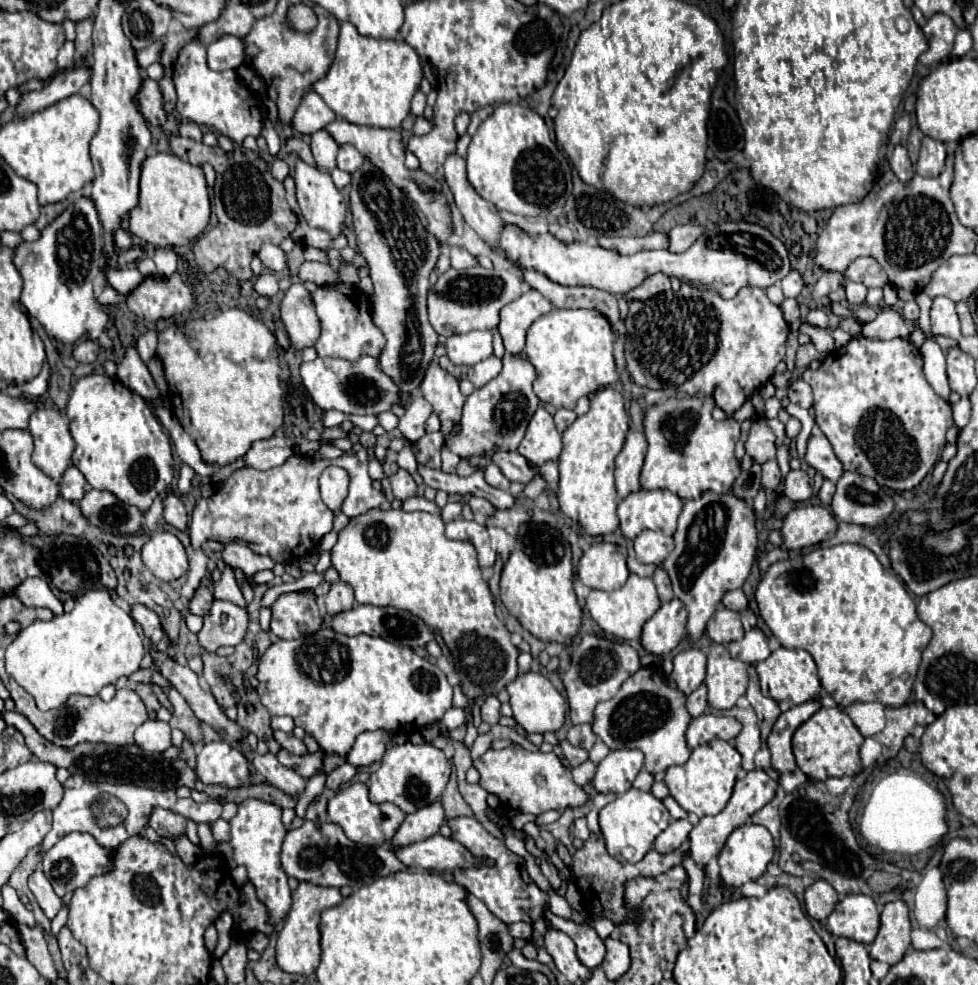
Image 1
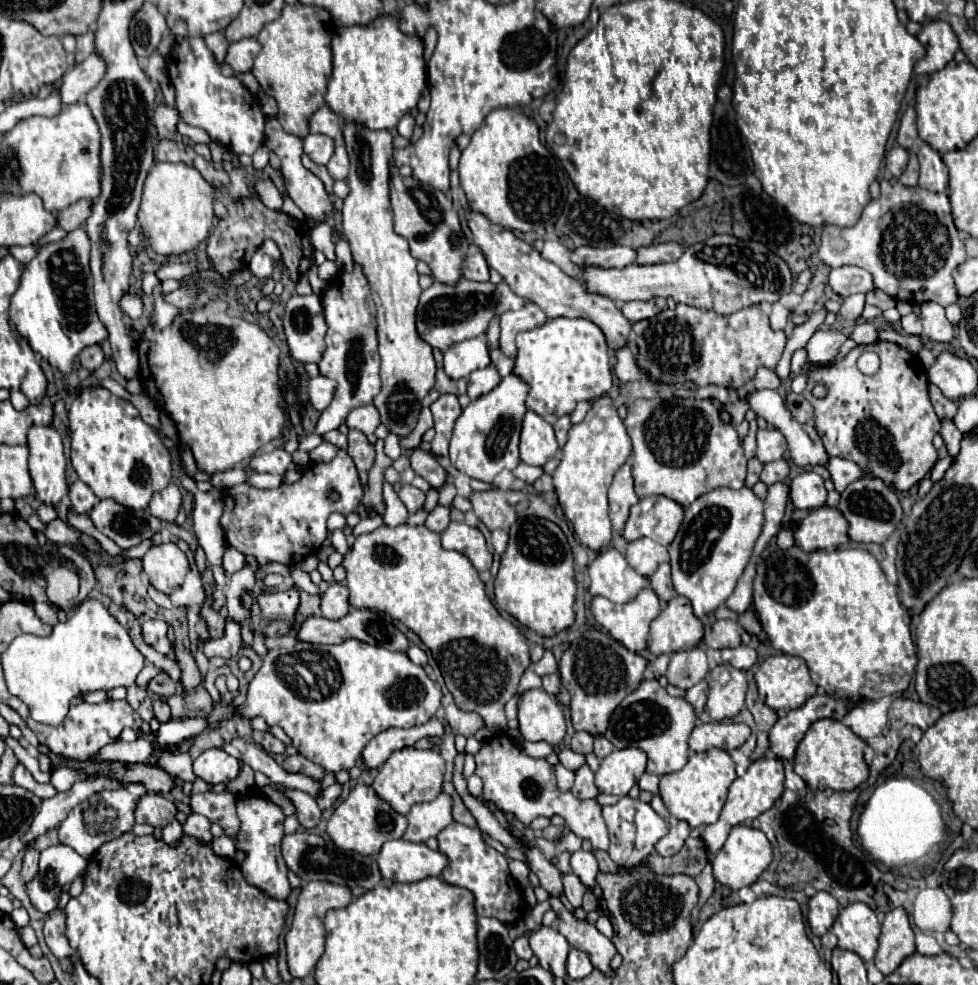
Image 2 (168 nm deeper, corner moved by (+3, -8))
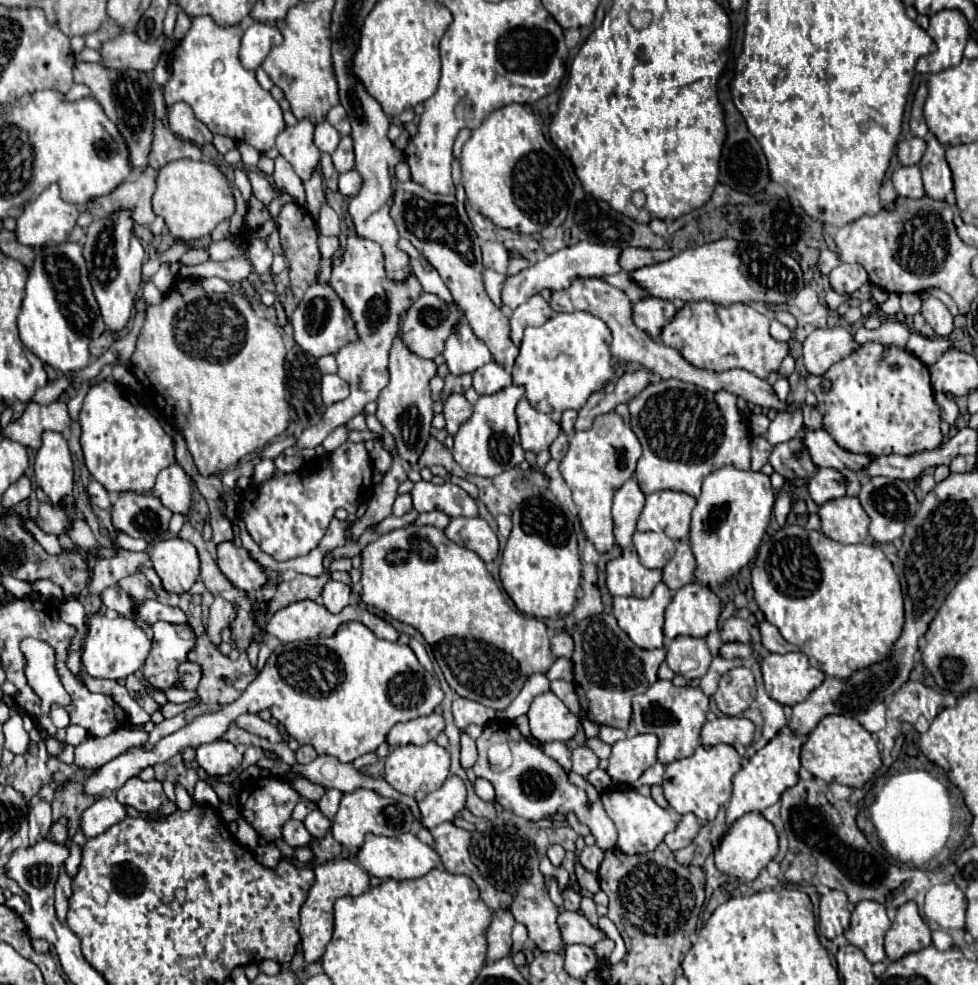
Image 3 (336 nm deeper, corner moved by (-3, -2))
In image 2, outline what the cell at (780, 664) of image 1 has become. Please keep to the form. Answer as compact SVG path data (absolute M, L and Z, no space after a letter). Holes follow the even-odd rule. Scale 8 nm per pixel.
M773 654L765 658L755 672L755 682L761 700L773 710L801 708L807 698L817 694L817 686L809 676L805 660L789 654Z

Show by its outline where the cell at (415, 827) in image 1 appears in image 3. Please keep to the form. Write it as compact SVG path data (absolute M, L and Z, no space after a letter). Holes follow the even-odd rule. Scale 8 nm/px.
M449 776L439 790L427 794L419 802L421 824L425 828L433 828L441 822L453 820L457 812L463 810L465 798L467 798L467 788L463 780L459 776Z

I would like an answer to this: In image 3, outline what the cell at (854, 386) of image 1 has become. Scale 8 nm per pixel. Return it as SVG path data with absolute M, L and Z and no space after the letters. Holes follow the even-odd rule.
M867 342L859 350L855 350L851 356L839 360L833 364L827 374L827 380L831 380L831 388L823 390L821 376L809 376L807 386L817 396L819 404L817 410L823 414L823 428L831 434L831 438L845 450L855 454L915 454L919 450L933 450L943 442L941 430L939 430L939 406L933 398L933 388L929 380L929 370L925 364L901 348L887 348L883 350L881 344ZM893 362L899 364L899 370L891 370Z

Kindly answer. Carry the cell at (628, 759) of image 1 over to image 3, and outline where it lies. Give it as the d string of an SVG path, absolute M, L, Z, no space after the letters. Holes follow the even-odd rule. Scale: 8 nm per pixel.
M637 734L619 740L609 756L607 774L623 784L633 784L639 776L657 762L657 736Z

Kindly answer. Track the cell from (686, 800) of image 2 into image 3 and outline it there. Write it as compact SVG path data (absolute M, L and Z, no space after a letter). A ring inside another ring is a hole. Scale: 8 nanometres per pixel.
M717 744L717 746L699 746L693 756L675 760L667 764L663 774L663 790L669 806L679 812L687 814L693 812L703 824L713 820L721 806L725 806L731 798L731 780L741 770L741 758L729 744Z

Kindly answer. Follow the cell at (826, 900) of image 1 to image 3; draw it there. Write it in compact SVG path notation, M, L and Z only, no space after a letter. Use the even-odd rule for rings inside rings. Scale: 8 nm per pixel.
M831 890L829 894L821 896L821 906L819 906L819 932L833 940L835 936L843 934L845 928L849 926L849 916L851 910L847 908L847 894L841 890Z

